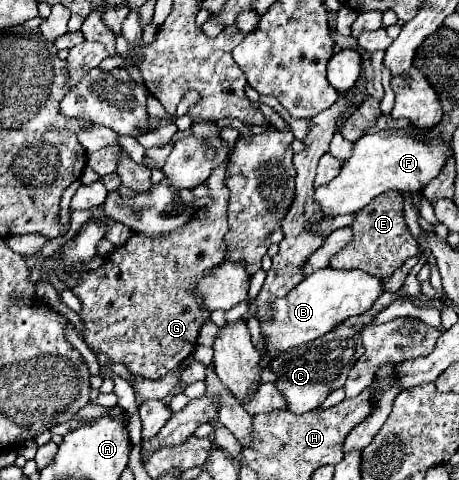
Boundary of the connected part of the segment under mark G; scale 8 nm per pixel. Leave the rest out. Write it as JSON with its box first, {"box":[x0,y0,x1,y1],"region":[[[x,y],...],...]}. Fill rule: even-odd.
{"box":[72,162,228,380],"region":[[[226,162],[212,170],[210,178],[204,182],[208,186],[208,196],[212,202],[208,206],[196,208],[196,214],[184,224],[180,230],[168,234],[168,238],[148,238],[146,234],[134,234],[124,246],[114,248],[114,252],[104,260],[104,264],[96,270],[84,270],[78,276],[78,284],[72,292],[80,298],[82,310],[78,312],[84,322],[84,340],[92,350],[106,354],[112,362],[124,364],[132,374],[158,380],[168,372],[182,366],[182,362],[194,352],[198,332],[204,322],[210,320],[210,312],[204,310],[200,298],[196,298],[196,282],[208,270],[220,266],[226,260],[226,242],[224,236],[228,232],[226,206],[228,206],[228,188],[224,186]]]}

